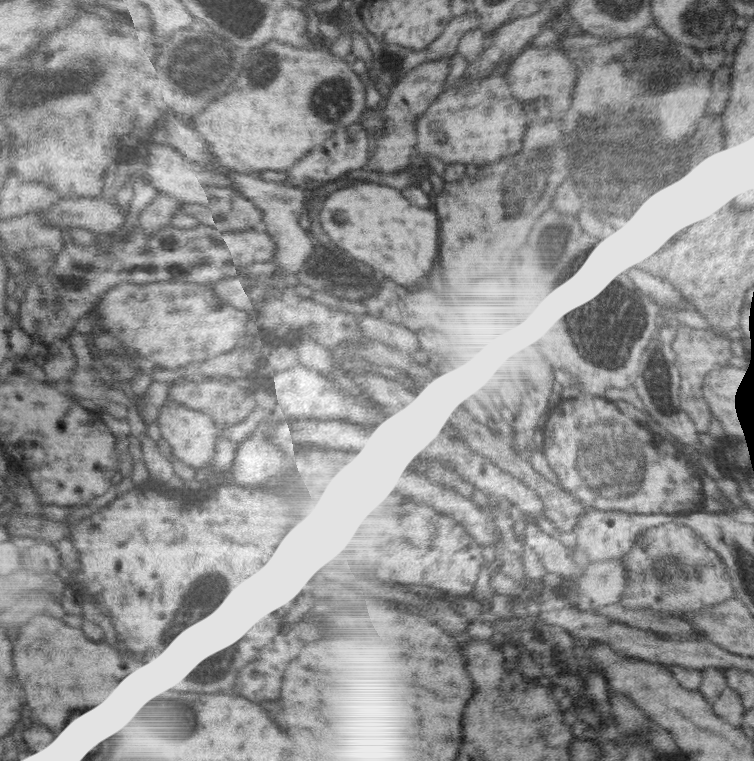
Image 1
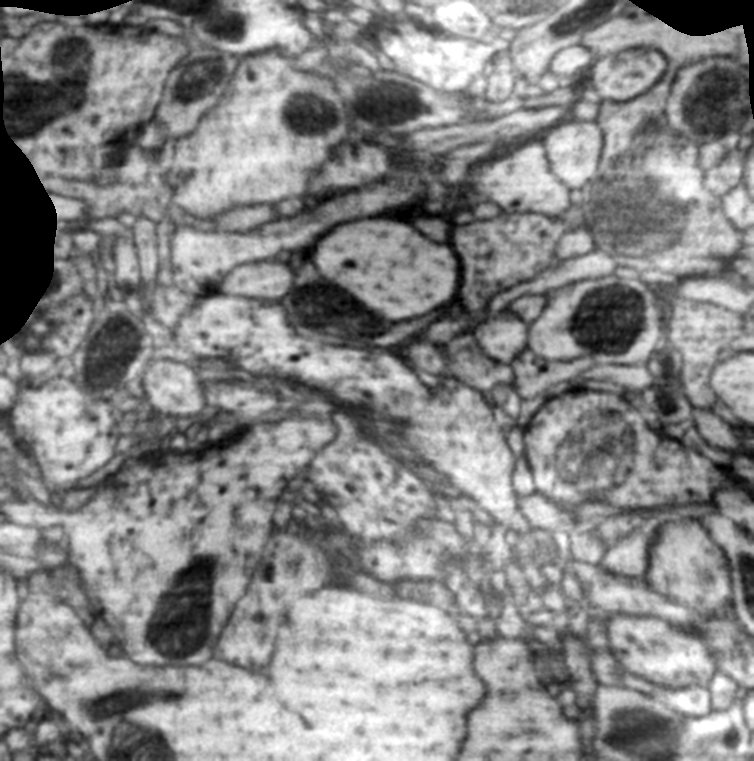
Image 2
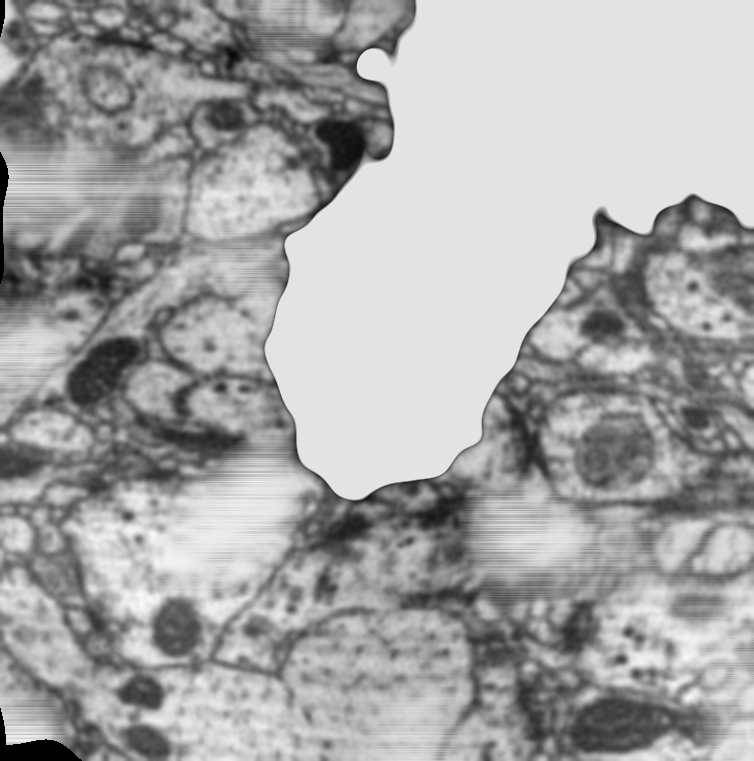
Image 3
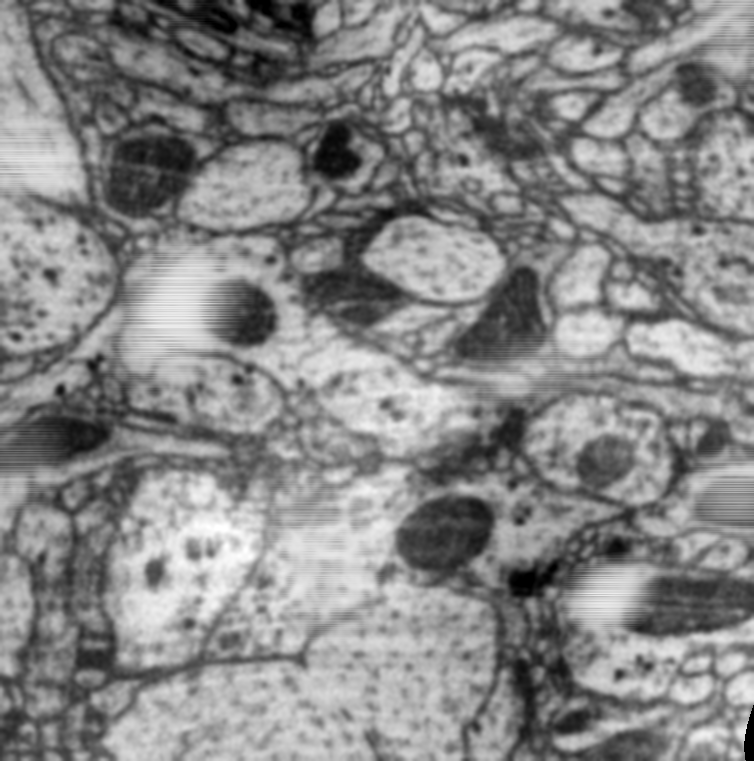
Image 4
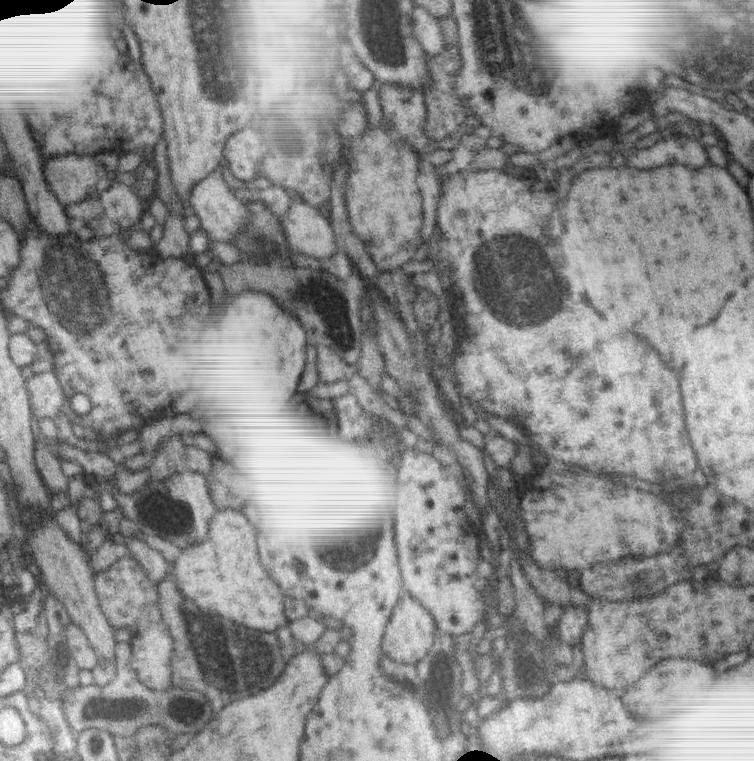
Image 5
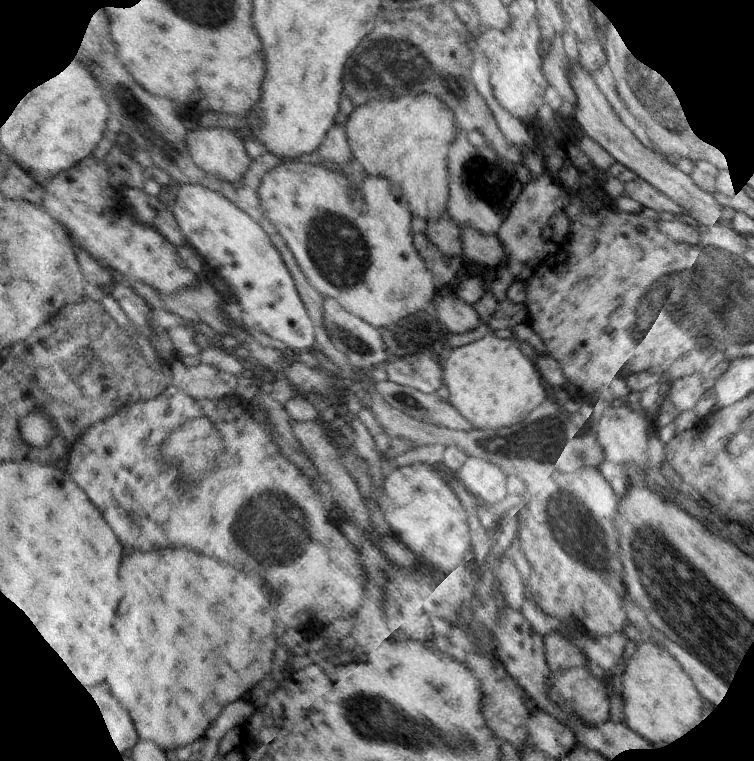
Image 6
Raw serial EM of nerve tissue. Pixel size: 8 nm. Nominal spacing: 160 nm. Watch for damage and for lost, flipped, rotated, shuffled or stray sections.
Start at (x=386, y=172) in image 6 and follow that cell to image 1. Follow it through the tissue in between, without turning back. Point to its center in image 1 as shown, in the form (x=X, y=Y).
(x=291, y=99)

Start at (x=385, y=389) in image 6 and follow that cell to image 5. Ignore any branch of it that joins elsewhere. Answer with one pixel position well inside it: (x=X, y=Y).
(x=328, y=309)

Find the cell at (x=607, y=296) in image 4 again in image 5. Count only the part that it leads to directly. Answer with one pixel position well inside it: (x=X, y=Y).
(x=243, y=149)

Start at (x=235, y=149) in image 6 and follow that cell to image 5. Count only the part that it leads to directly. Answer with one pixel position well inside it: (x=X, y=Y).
(x=409, y=634)

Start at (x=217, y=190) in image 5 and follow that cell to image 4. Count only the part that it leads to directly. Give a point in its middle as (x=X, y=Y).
(x=580, y=282)

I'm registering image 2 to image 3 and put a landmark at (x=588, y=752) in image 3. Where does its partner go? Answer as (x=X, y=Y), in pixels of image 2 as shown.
(x=614, y=756)

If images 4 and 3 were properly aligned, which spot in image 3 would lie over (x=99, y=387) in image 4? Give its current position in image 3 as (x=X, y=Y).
(x=78, y=409)

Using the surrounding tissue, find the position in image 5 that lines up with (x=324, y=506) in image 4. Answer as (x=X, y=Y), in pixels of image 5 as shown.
(x=514, y=398)

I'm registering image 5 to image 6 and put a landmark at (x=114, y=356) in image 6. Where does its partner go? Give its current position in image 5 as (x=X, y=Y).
(x=597, y=518)

